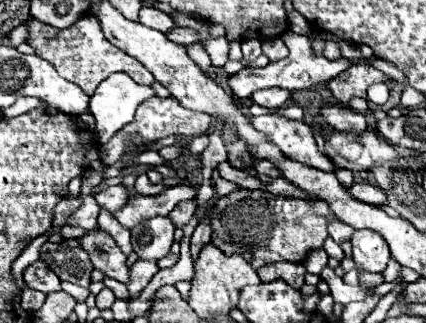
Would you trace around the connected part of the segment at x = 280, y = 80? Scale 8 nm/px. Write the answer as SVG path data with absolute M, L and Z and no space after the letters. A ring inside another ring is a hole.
M288 32L288 34L282 34L280 36L284 40L284 44L288 46L290 54L278 62L270 62L268 66L264 68L256 68L256 70L240 70L238 74L230 76L228 84L230 88L234 90L234 94L238 98L250 98L256 90L262 90L262 88L286 88L290 92L294 90L304 90L304 88L310 88L310 86L316 86L316 84L322 84L322 82L328 82L332 78L336 78L340 72L344 72L350 62L346 58L340 58L340 60L326 60L324 56L316 56L312 52L312 46L310 46L310 38L308 36L300 36L300 34L294 34L294 32Z

